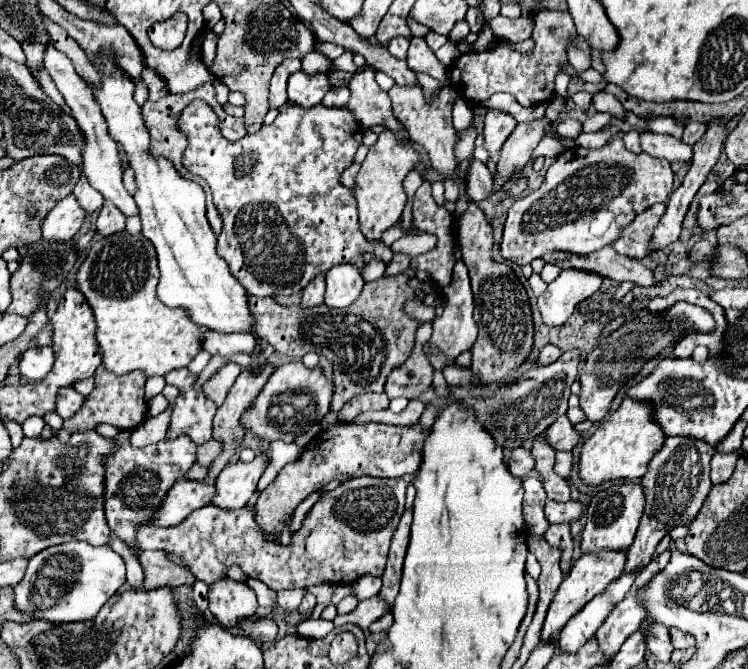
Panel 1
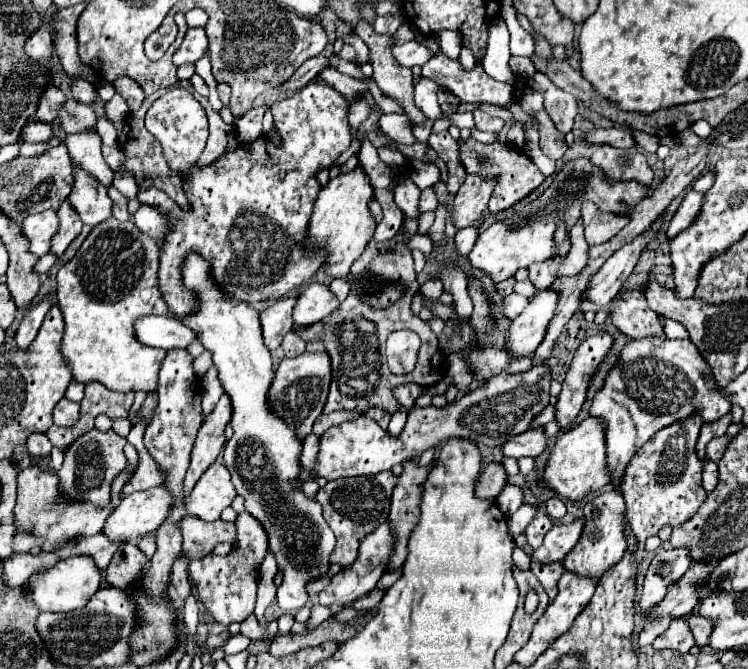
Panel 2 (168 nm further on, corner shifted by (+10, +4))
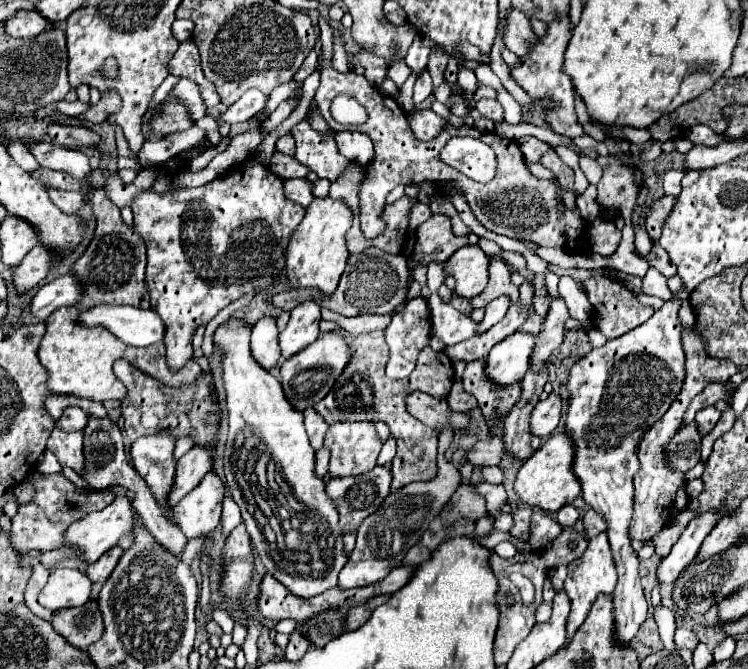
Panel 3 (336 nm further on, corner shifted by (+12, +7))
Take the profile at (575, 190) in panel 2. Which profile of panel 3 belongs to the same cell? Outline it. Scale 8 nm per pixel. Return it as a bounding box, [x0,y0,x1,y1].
[446,245,490,297]

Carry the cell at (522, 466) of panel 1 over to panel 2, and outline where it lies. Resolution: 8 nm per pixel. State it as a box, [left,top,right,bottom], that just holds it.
[474,464,506,500]

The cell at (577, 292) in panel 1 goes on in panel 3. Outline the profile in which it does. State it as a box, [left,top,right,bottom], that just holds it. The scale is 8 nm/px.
[488,331,534,385]

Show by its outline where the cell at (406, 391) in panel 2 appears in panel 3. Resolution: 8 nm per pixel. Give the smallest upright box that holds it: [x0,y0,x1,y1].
[406,391,466,429]

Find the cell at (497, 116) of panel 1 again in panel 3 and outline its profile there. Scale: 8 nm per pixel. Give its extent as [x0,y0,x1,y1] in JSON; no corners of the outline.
[476,99,502,121]

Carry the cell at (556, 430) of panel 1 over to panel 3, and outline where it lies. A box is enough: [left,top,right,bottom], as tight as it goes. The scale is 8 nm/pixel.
[466,435,508,467]

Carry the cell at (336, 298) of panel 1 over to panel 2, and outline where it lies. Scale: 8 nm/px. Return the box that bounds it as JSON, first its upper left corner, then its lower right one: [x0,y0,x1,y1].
[294,284,338,328]

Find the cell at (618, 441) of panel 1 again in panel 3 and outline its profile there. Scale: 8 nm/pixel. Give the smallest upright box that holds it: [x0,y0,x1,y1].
[514,433,580,511]

